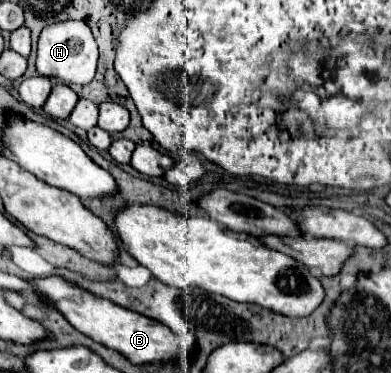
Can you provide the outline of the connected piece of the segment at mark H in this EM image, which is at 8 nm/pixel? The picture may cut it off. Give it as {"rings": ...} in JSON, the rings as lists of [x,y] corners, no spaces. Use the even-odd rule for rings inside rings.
{"rings":[[[78,21],[54,23],[42,31],[38,39],[38,57],[36,57],[36,69],[40,75],[56,77],[58,81],[68,85],[72,83],[86,85],[94,79],[96,63],[98,63],[98,45],[86,23],[78,23]]]}

